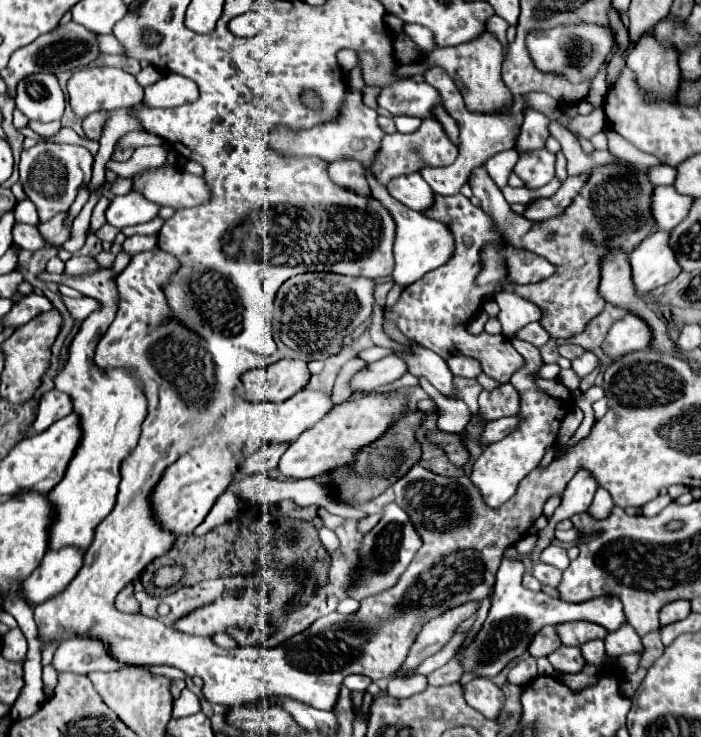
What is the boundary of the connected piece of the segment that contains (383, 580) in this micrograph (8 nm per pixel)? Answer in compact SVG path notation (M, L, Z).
M395 503L385 505L381 511L379 523L363 537L363 541L357 547L359 561L357 561L357 567L353 569L353 579L345 589L347 597L361 601L385 589L391 589L399 581L403 571L409 567L409 563L413 561L415 553L419 551L419 545L421 545L419 535L415 533L407 513L403 513L403 509L399 509Z

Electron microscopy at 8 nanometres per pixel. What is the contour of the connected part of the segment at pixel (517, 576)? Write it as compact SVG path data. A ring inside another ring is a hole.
M521 557L517 561L503 559L493 587L489 615L483 627L479 629L479 633L475 635L475 639L469 643L469 647L463 645L457 651L459 663L465 673L473 673L475 677L489 677L489 679L499 675L507 663L521 657L529 649L533 637L545 625L553 625L553 623L561 625L567 621L589 621L589 623L603 625L607 631L615 631L625 621L623 605L617 597L607 595L607 597L595 597L583 603L565 603L547 593L535 593L525 589L521 585L523 573L525 573L525 567L521 563Z

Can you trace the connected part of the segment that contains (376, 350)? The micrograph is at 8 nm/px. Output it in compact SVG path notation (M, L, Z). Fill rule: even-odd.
M373 346L360 352L358 354L358 358L362 359L366 363L371 363L392 353L392 349L386 347Z

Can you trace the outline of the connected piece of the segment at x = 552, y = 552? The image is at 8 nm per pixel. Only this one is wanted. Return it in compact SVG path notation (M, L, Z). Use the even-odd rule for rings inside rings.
M549 545L547 549L541 551L541 563L549 563L557 569L567 569L569 567L569 557L567 557L567 551L563 547L555 547L555 545Z

